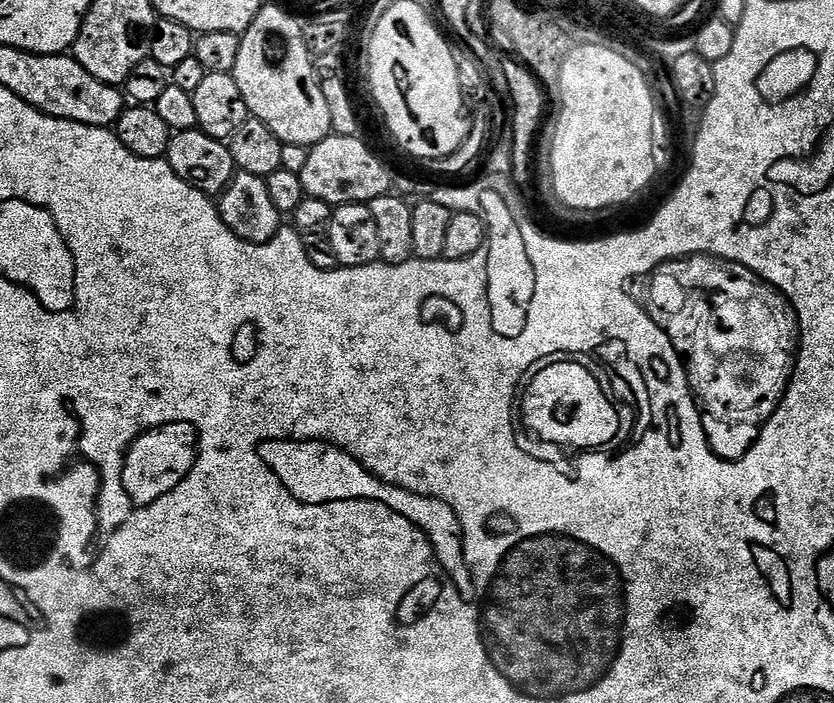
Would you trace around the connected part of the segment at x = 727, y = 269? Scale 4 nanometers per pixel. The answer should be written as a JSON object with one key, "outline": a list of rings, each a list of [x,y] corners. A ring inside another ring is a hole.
{"outline":[[[703,246],[696,252],[664,256],[664,260],[656,260],[644,272],[632,272],[622,291],[669,340],[672,353],[680,356],[679,368],[685,371],[690,398],[696,400],[696,407],[700,409],[710,455],[729,466],[748,461],[759,443],[766,439],[771,422],[785,407],[798,367],[804,364],[806,326],[801,300],[792,297],[782,282],[772,280],[746,258],[734,258],[719,247],[706,250]]]}

